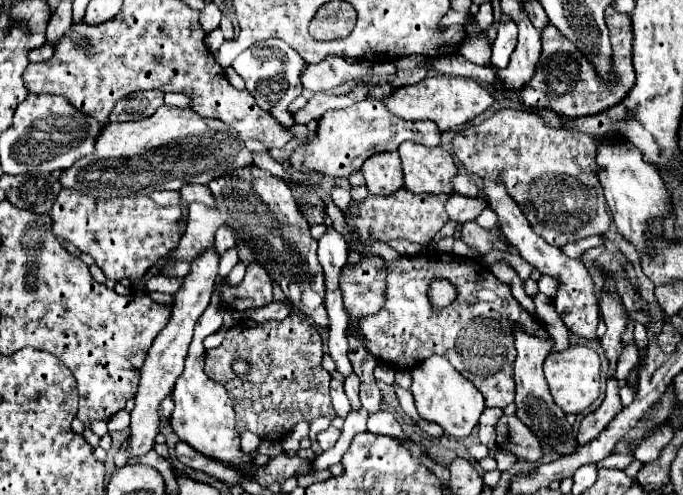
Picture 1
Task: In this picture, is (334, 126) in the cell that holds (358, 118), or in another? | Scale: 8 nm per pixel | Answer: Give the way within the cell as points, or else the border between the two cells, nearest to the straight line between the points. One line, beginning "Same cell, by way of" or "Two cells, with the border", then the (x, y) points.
Same cell, by way of (346, 121)

